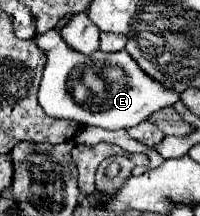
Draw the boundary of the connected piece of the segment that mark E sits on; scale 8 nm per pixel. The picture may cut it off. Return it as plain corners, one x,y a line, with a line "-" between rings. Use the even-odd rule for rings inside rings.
49,30
45,34
37,34
33,42
39,50
45,52
47,64
43,70
43,78
39,84
39,104
51,118
65,118
85,126
99,126
105,130
119,130
131,128
149,118
149,114
173,106
179,102
179,92
163,88
161,82
155,82
151,76
143,74
139,64
127,54
127,50
105,54
97,50
91,58
83,56
81,52
71,50
59,30
-
93,60
107,60
109,64
119,64
119,76
109,80
105,68
95,68
-
83,78
87,82
83,82
-
107,80
107,82
105,82

